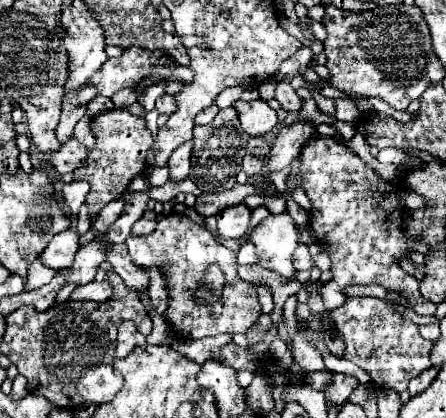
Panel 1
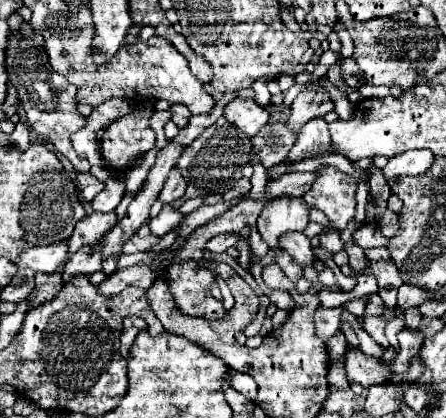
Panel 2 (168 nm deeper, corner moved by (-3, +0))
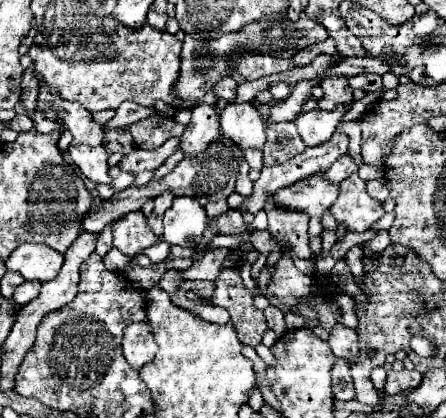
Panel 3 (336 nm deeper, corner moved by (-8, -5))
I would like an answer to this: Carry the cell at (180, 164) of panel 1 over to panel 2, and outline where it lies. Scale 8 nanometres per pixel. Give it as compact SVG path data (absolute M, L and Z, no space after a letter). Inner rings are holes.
M173 167L167 181L165 181L165 185L163 185L163 191L159 193L159 201L171 203L175 199L181 199L185 195L185 187L187 187L187 183L185 183L179 167Z

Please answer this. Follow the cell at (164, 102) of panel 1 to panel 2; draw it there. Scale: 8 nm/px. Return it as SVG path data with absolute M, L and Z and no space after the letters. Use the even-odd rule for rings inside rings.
M175 103L175 105L171 105L171 107L169 107L169 111L171 111L171 121L173 121L177 127L185 127L185 125L187 125L187 121L189 121L191 113L187 111L187 107L185 107L185 105Z

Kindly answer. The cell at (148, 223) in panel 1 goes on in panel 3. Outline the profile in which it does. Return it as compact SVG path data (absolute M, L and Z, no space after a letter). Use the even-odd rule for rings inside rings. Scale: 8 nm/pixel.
M190 196L176 198L164 214L164 240L174 246L196 248L206 230L206 210Z

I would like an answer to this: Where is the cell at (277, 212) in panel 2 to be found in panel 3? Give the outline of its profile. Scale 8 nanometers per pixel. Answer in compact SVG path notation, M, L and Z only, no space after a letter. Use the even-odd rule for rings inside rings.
M318 172L316 176L308 176L304 180L298 180L296 184L290 184L288 188L282 188L274 194L274 200L296 212L306 212L308 216L322 216L324 210L328 210L338 196L338 186L324 178L324 172Z

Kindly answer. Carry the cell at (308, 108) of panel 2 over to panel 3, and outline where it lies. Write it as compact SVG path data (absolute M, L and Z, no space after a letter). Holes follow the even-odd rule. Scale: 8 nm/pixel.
M326 76L322 90L326 96L318 100L318 108L324 108L324 110L332 110L338 104L348 104L352 98L348 76Z

